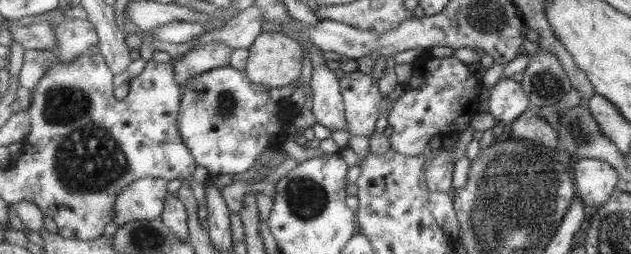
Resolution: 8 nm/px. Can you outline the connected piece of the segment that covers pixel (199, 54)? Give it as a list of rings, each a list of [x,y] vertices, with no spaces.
[[[208,42],[202,48],[189,50],[182,54],[173,64],[174,78],[179,88],[184,88],[186,80],[206,72],[211,73],[214,68],[228,68],[230,54],[233,48],[224,42]]]

